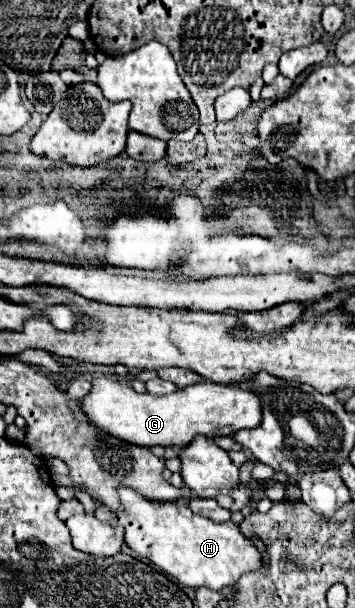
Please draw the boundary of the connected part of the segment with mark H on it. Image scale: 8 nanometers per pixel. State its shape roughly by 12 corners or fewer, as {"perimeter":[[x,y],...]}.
{"perimeter":[[119,490],[137,558],[189,588],[223,590],[259,570],[239,526]]}

